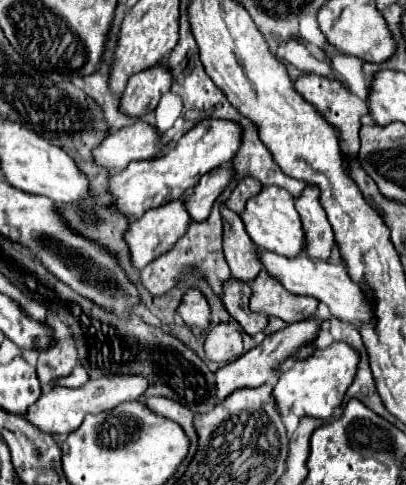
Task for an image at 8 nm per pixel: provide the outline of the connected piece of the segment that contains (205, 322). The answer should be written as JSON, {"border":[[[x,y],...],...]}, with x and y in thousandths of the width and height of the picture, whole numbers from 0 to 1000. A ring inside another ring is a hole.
{"border":[[[488,598],[458,602],[448,627],[438,631],[438,647],[453,660],[453,672],[473,685],[507,680],[517,672],[517,631]]]}

